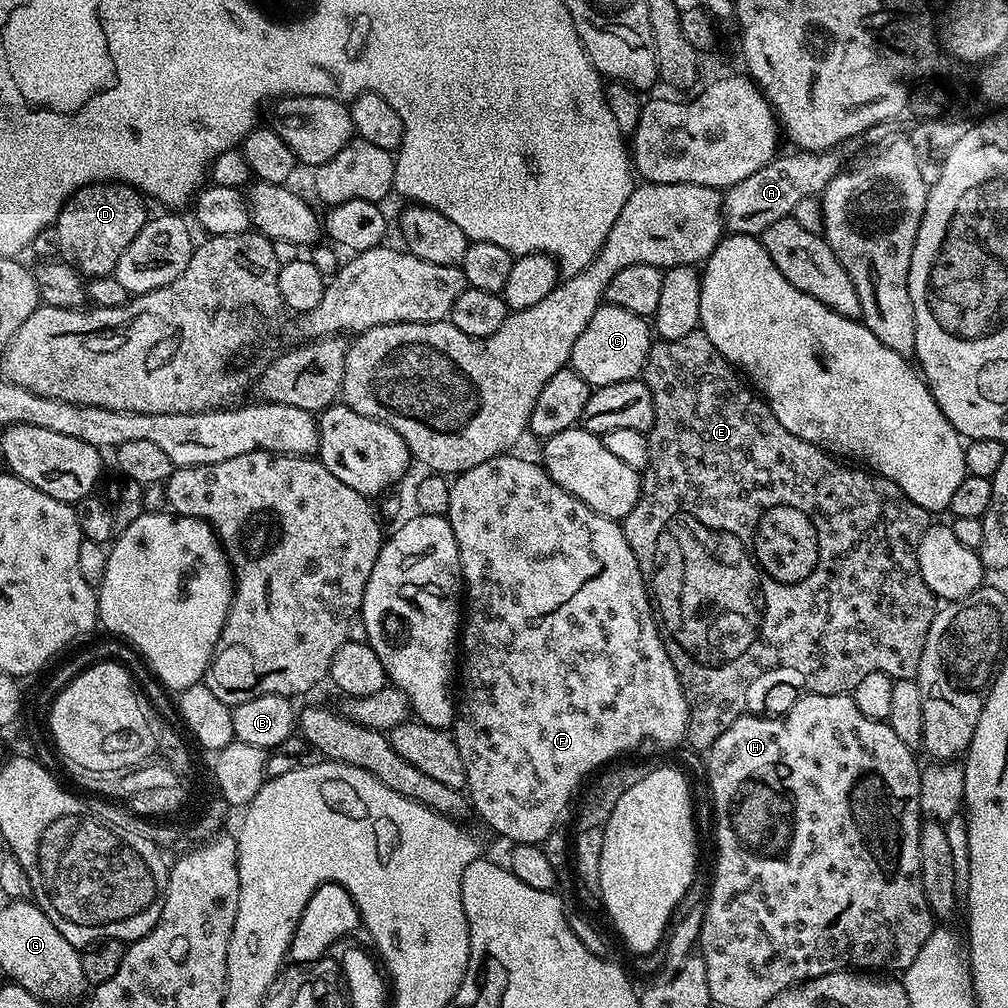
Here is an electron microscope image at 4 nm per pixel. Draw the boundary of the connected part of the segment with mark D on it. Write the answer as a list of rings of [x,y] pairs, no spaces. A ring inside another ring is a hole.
[[[105,182],[79,188],[60,211],[54,225],[57,241],[60,244],[59,255],[85,278],[113,275],[118,266],[118,260],[122,258],[122,254],[126,254],[126,248],[130,246],[130,242],[138,238],[138,230],[142,230],[142,226],[146,226],[150,218],[147,206],[149,207],[145,197],[131,184]]]

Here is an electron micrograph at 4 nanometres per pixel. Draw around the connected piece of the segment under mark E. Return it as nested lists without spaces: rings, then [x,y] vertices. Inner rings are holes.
[[[697,330],[686,334],[686,338],[660,340],[653,343],[652,348],[648,351],[648,361],[644,363],[642,379],[652,395],[654,414],[656,415],[652,427],[647,431],[650,442],[650,462],[642,473],[638,502],[634,506],[634,510],[630,510],[630,514],[624,517],[622,527],[626,534],[626,542],[630,542],[630,550],[634,550],[634,558],[642,570],[644,585],[648,587],[648,599],[652,601],[652,610],[656,613],[656,624],[660,627],[660,636],[664,639],[664,645],[670,654],[670,662],[674,662],[674,670],[684,688],[684,697],[688,703],[686,744],[689,744],[694,751],[700,752],[700,754],[707,753],[708,749],[714,746],[714,742],[718,742],[720,735],[739,716],[763,713],[765,711],[764,703],[767,702],[768,695],[775,688],[782,687],[783,684],[788,688],[804,688],[800,690],[813,696],[843,696],[852,693],[858,686],[858,682],[862,682],[862,678],[866,678],[866,674],[881,672],[891,676],[893,681],[915,678],[920,672],[920,659],[922,658],[922,650],[926,646],[926,634],[930,634],[930,626],[938,611],[937,598],[930,590],[930,586],[926,586],[926,582],[922,578],[922,570],[918,566],[918,542],[922,538],[922,534],[928,529],[929,512],[922,506],[910,502],[910,498],[906,498],[906,494],[902,494],[902,490],[898,490],[898,486],[894,486],[894,482],[890,482],[886,477],[877,476],[860,466],[843,468],[840,465],[843,463],[835,455],[825,452],[824,449],[818,448],[794,434],[790,434],[790,430],[786,430],[786,426],[782,426],[782,422],[778,422],[778,418],[774,418],[774,414],[768,409],[767,403],[747,383],[744,383],[745,385],[740,384],[741,377],[738,375],[737,369],[729,364],[726,358],[722,358],[722,354],[718,354],[714,342],[710,342],[710,338],[706,338],[703,331]]]

